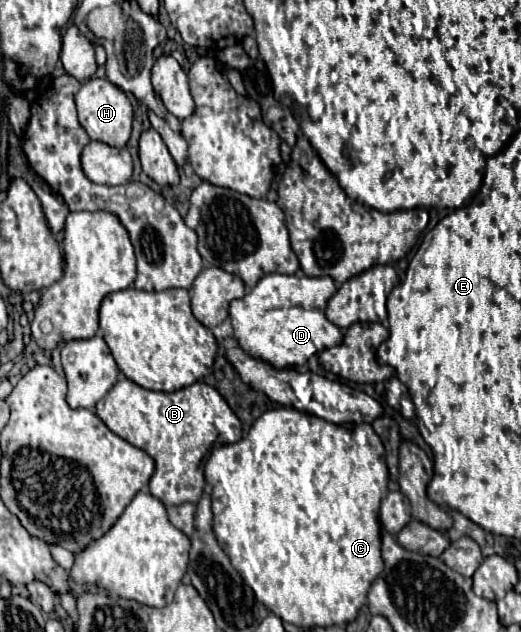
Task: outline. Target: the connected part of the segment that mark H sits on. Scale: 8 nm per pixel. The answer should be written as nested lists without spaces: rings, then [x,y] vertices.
[[[89,79],[75,95],[77,103],[77,113],[79,113],[79,123],[87,131],[87,135],[93,141],[107,143],[111,147],[125,147],[131,135],[131,121],[133,121],[133,109],[127,99],[127,95],[111,85],[107,79]]]

